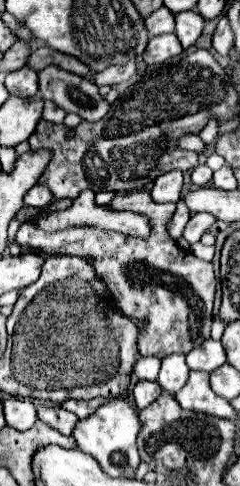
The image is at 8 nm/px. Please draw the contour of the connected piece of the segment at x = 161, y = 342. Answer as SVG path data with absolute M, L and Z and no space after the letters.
M126 192L116 194L108 208L146 214L150 218L150 238L122 236L110 230L94 230L92 226L46 232L38 230L34 222L24 222L16 234L16 242L32 252L88 258L96 274L106 282L116 306L140 328L138 352L142 356L166 358L170 354L186 354L208 340L216 278L210 262L202 262L190 250L180 248L168 234L168 222L174 216L176 204L158 204L150 198L150 192Z

